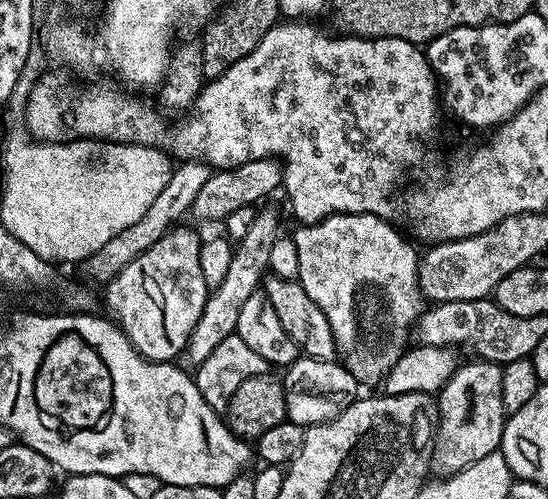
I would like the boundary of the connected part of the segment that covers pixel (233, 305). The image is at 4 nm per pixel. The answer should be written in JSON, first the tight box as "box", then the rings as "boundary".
{"box":[179,209,281,367],"boundary":[[[273,209],[257,211],[254,215],[254,222],[248,228],[247,235],[241,241],[236,242],[235,252],[231,259],[231,267],[227,267],[227,275],[223,275],[223,283],[219,287],[211,290],[207,303],[203,307],[203,315],[199,315],[199,323],[189,336],[189,343],[185,346],[185,352],[181,354],[179,361],[182,366],[196,367],[223,343],[223,339],[234,336],[239,323],[239,310],[243,307],[243,302],[252,293],[258,292],[263,278],[266,276],[271,259],[271,247],[275,247],[279,236],[281,221],[277,218],[277,213]]]}

